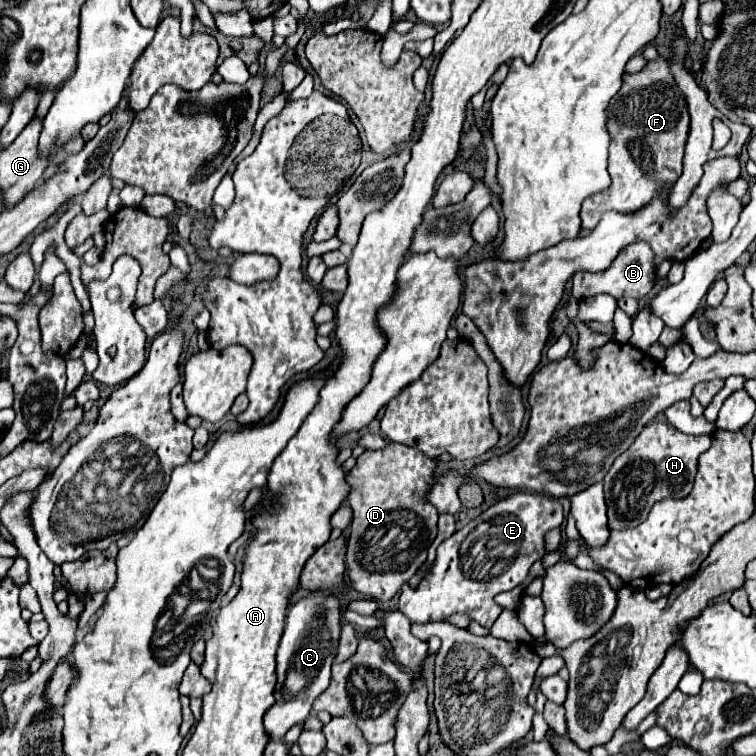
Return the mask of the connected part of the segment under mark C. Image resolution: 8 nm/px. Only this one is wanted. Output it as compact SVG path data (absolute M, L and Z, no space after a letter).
M316 590L298 600L286 618L286 628L278 648L278 684L276 684L276 704L266 712L264 726L272 740L282 740L284 734L308 718L310 706L320 692L330 684L330 666L336 658L336 646L340 640L340 618L342 604L336 590Z

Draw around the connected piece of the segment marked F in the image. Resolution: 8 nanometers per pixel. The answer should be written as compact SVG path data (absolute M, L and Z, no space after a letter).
M666 58L648 62L638 74L626 74L622 92L612 102L612 184L582 202L580 218L584 230L594 230L606 210L632 212L646 206L664 182L676 182L682 174L684 146L690 130L686 98L674 82Z

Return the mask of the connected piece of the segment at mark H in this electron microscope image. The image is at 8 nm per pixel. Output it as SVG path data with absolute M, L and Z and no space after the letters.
M666 422L648 424L634 444L622 452L612 468L606 474L604 494L608 504L608 524L612 530L636 528L648 518L648 512L654 502L662 498L684 498L690 494L698 456L708 450L710 436L690 436L678 432Z

